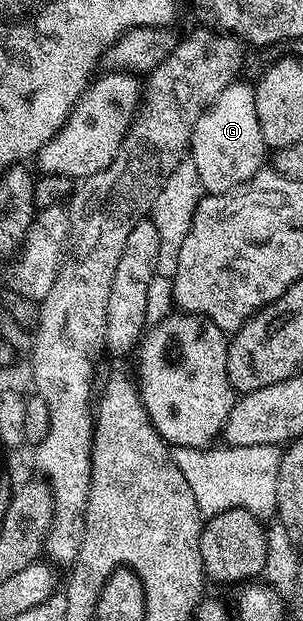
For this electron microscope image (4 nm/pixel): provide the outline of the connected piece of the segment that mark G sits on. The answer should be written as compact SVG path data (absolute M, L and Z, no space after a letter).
M236 79L213 99L191 132L189 155L197 167L199 184L208 194L229 191L264 168L263 156L268 153L261 135L261 123L257 123L254 84L246 85L243 79Z

